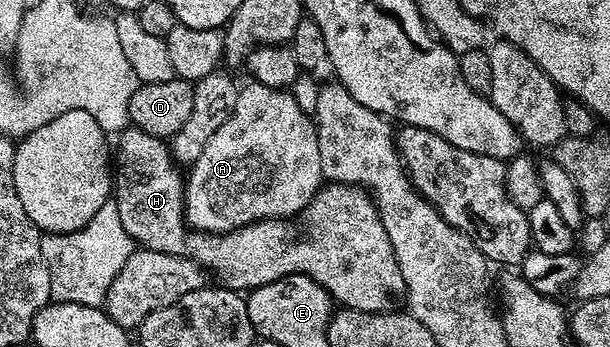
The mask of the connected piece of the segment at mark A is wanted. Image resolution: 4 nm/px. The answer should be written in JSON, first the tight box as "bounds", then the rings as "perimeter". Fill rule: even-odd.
{"bounds":[183,80,324,234],"perimeter":[[[254,80],[248,83],[247,87],[244,85],[240,89],[229,120],[213,132],[209,144],[205,144],[205,152],[190,163],[191,175],[186,175],[183,188],[183,208],[185,221],[192,231],[227,234],[267,218],[290,219],[303,211],[316,191],[324,185],[321,148],[312,115],[306,114],[287,90],[269,88]]]}

